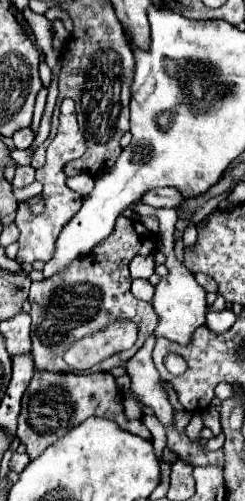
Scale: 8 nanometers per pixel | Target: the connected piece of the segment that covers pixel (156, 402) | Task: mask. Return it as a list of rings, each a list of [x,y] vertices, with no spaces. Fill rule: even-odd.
[[[150,335],[138,353],[124,365],[132,377],[132,391],[142,399],[146,407],[154,409],[154,415],[162,425],[172,425],[172,405],[162,389],[162,377],[152,363],[152,349],[156,335]]]

